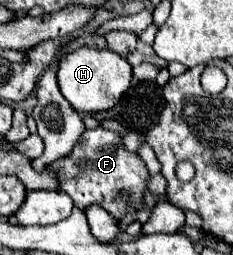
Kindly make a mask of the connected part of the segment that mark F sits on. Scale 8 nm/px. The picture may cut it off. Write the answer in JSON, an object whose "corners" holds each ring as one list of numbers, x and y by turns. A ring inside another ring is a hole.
{"corners":[[102,127,86,129,76,147,72,149,72,153,68,157,54,161,50,169,58,175,60,189,64,189,64,193,68,193,74,205,80,205,80,209,98,203,116,219,122,219,128,213,132,213,132,207,142,209,142,195,146,191,148,169,136,153,128,153,122,147,122,137,114,131],[122,191,130,195,130,205,122,201,120,197]]}

